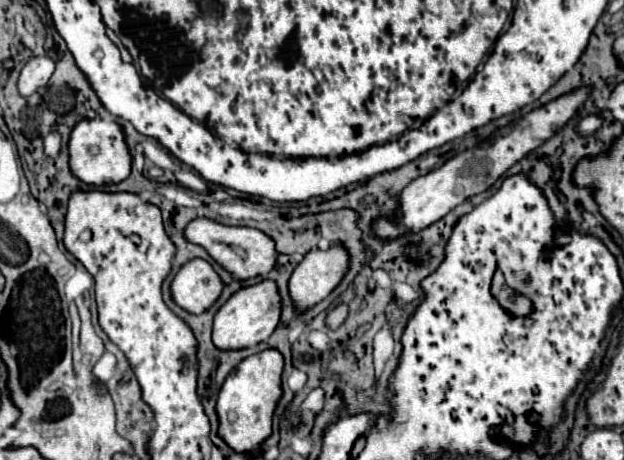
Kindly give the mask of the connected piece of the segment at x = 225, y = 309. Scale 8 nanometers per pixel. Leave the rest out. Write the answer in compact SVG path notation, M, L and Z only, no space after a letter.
M263 280L259 284L241 288L235 292L215 314L213 320L213 342L217 348L249 348L267 340L277 328L281 318L281 294L273 280Z

